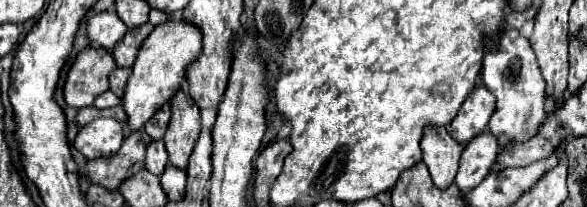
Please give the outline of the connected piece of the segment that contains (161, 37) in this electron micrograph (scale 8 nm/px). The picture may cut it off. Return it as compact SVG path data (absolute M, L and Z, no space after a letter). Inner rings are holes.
M166 21L144 39L140 45L140 53L136 55L136 61L132 65L132 73L128 77L126 91L122 95L122 109L128 117L128 129L138 131L144 127L144 123L164 105L172 99L172 95L180 89L180 85L186 81L184 69L200 55L202 43L200 43L200 31L194 25L188 25L184 21Z

